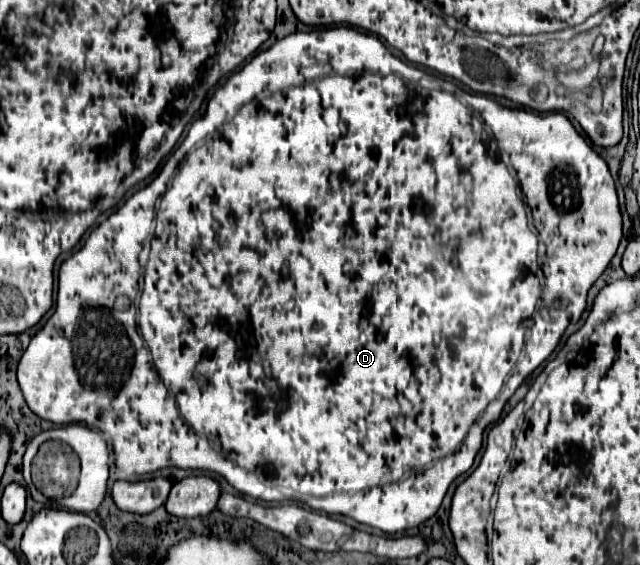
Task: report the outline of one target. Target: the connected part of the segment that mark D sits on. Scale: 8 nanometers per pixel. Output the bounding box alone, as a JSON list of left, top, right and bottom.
[17,26,623,534]

